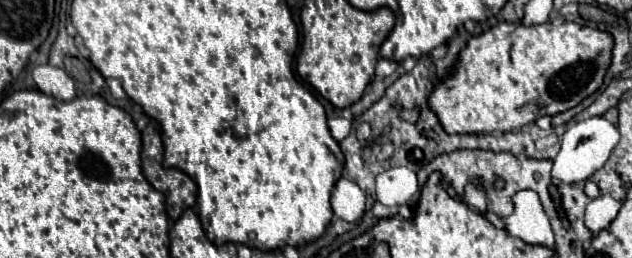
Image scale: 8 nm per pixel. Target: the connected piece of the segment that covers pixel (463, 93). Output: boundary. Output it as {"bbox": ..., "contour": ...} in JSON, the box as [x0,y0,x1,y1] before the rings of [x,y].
{"bbox":[429,23,613,133],"contour":[[[499,23],[489,31],[471,37],[467,47],[461,49],[457,65],[451,73],[447,73],[429,95],[429,109],[437,115],[441,127],[453,133],[505,133],[515,131],[517,127],[529,125],[537,121],[541,115],[557,115],[581,103],[585,97],[593,95],[605,77],[605,71],[611,63],[613,39],[605,35],[605,31],[591,29],[587,25],[577,23],[543,23],[543,25],[517,25],[509,27],[507,23]]]}

